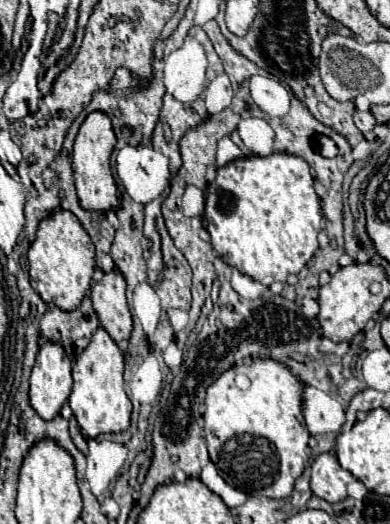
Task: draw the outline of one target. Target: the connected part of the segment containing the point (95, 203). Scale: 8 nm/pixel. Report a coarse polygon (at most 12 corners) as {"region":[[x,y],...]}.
{"region":[[87,114],[73,146],[77,196],[117,210],[109,114]]}

